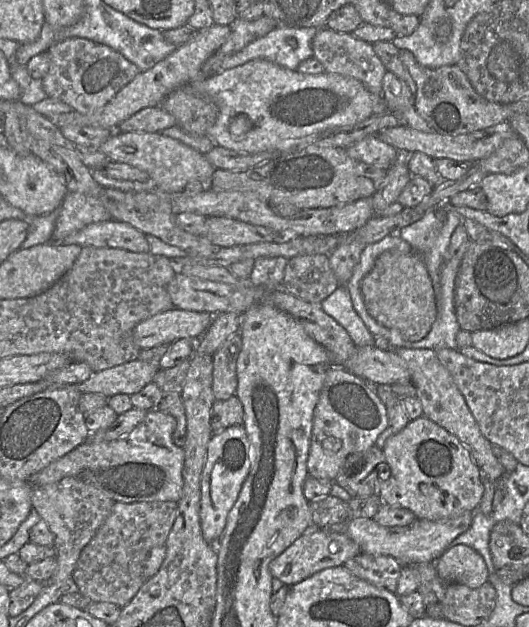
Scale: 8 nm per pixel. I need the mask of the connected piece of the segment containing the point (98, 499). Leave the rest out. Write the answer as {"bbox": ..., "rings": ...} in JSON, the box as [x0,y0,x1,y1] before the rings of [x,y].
{"bbox":[31,476,115,583],"rings":[[[68,476],[56,483],[33,486],[31,503],[54,536],[57,569],[49,583],[60,582],[72,576],[81,551],[105,522],[115,502],[95,486]]]}

